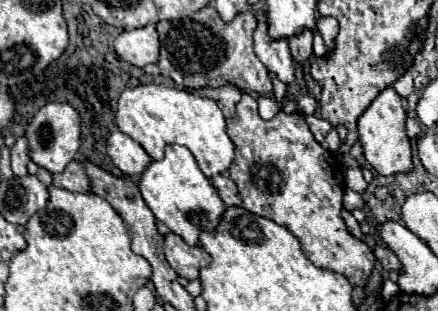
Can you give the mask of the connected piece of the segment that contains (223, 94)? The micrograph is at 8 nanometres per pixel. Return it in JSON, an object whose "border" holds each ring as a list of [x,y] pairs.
{"border":[[[224,86],[224,88],[216,88],[216,90],[190,90],[194,94],[200,96],[210,96],[218,102],[220,110],[224,112],[226,118],[236,116],[236,104],[234,104],[234,88],[232,86]]]}

